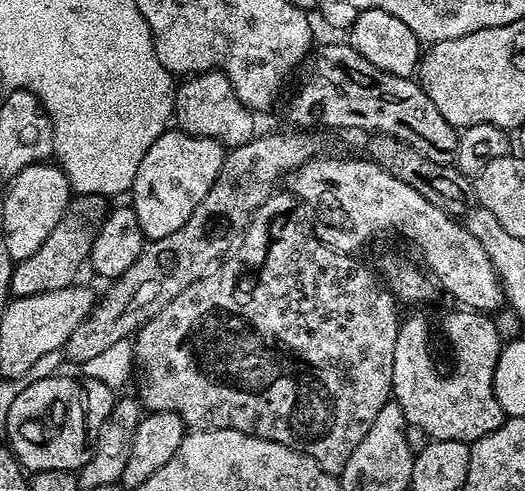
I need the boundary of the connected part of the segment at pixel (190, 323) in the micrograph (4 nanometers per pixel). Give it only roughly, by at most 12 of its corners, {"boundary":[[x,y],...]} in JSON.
{"boundary":[[273,192],[134,334],[140,401],[338,475],[401,318]]}

